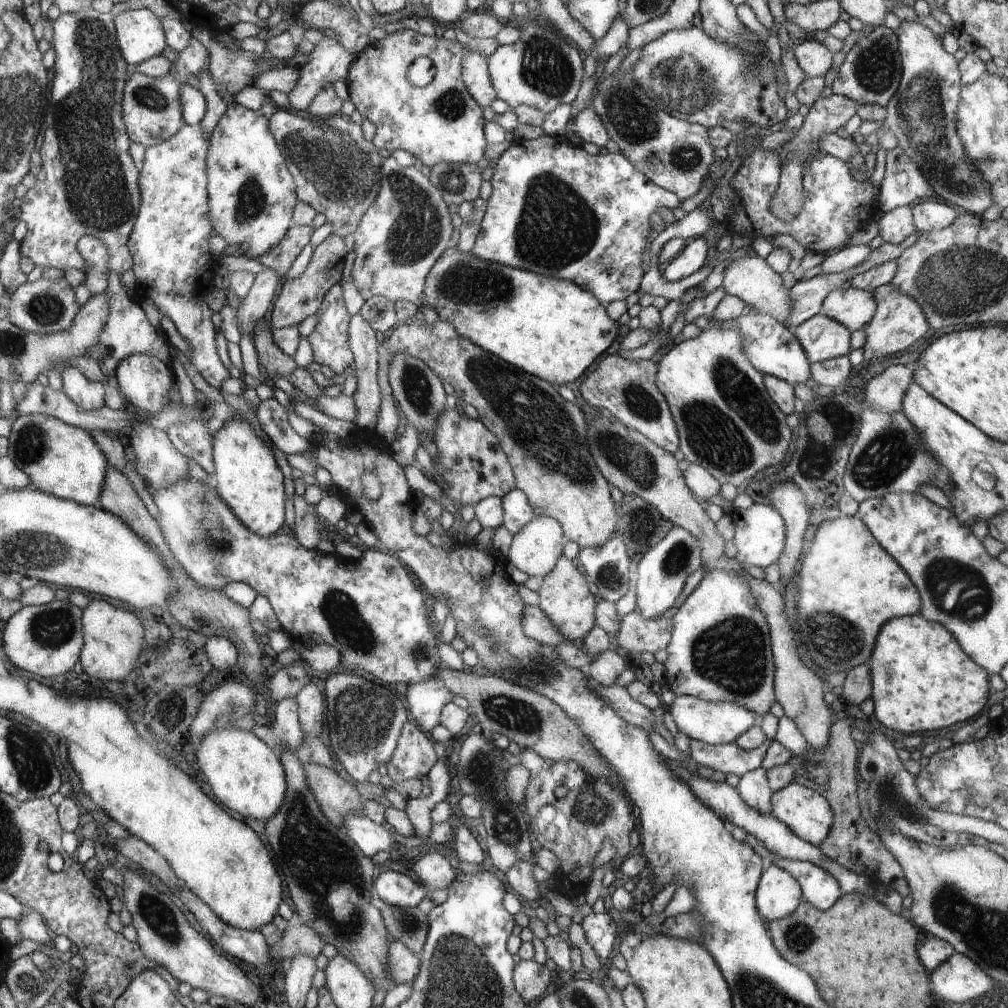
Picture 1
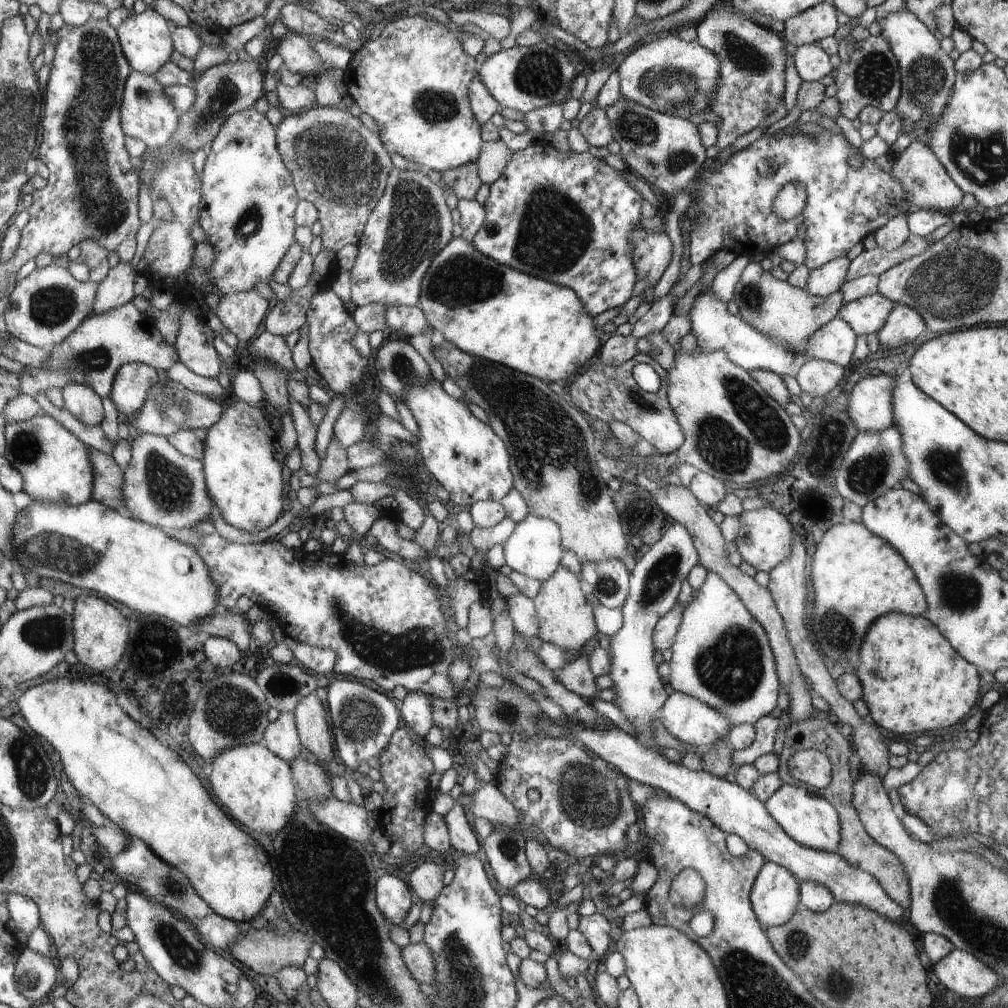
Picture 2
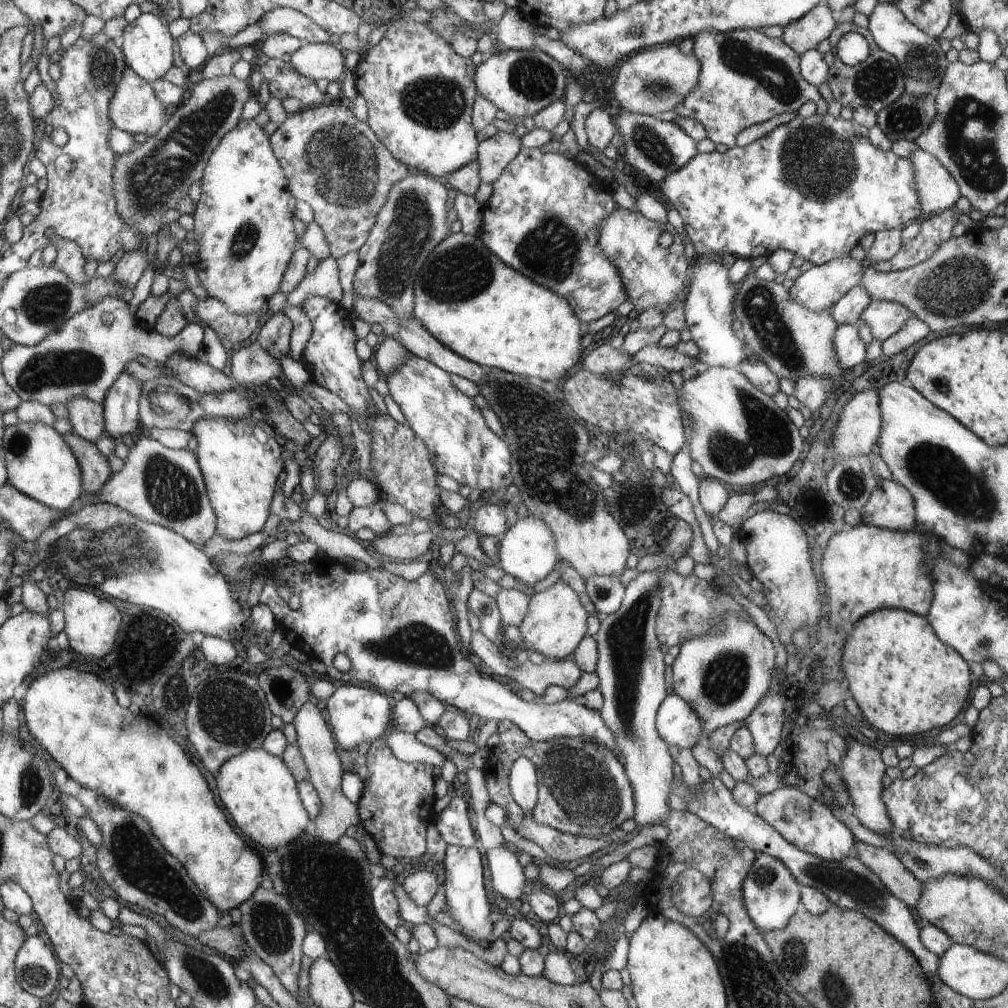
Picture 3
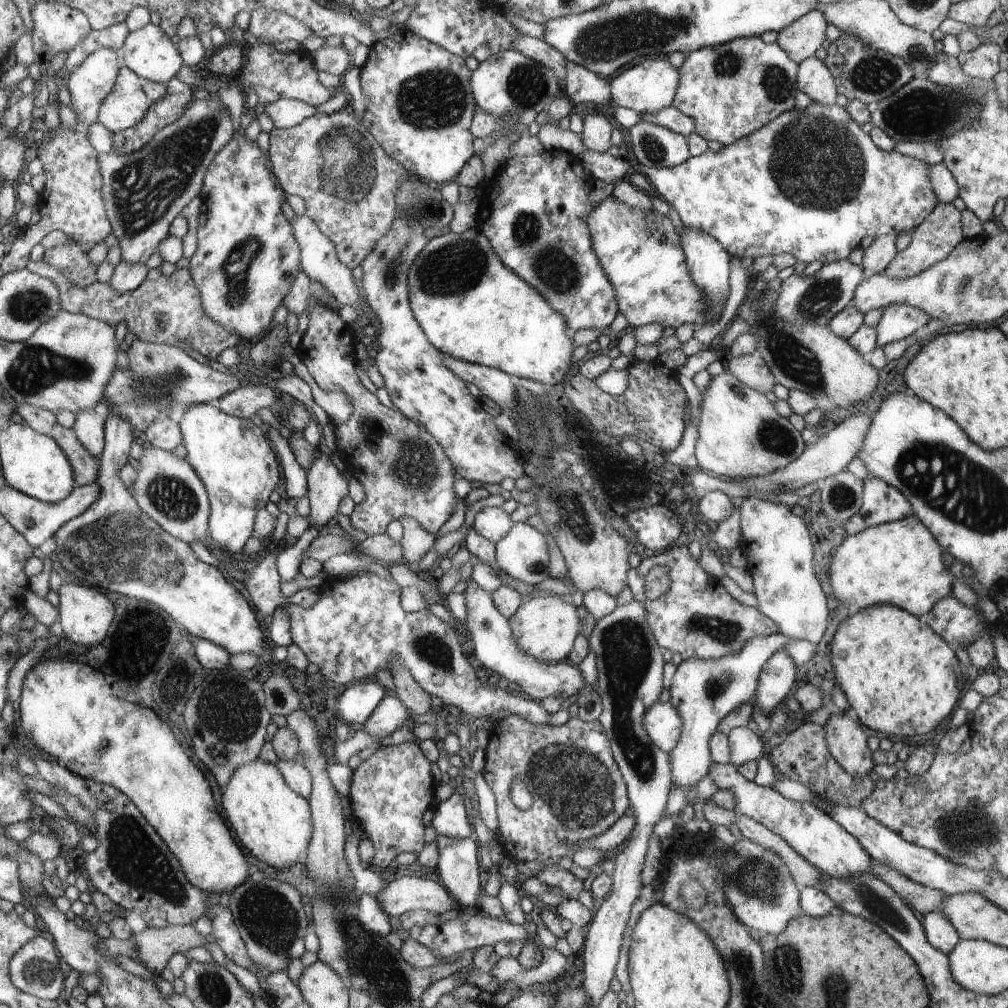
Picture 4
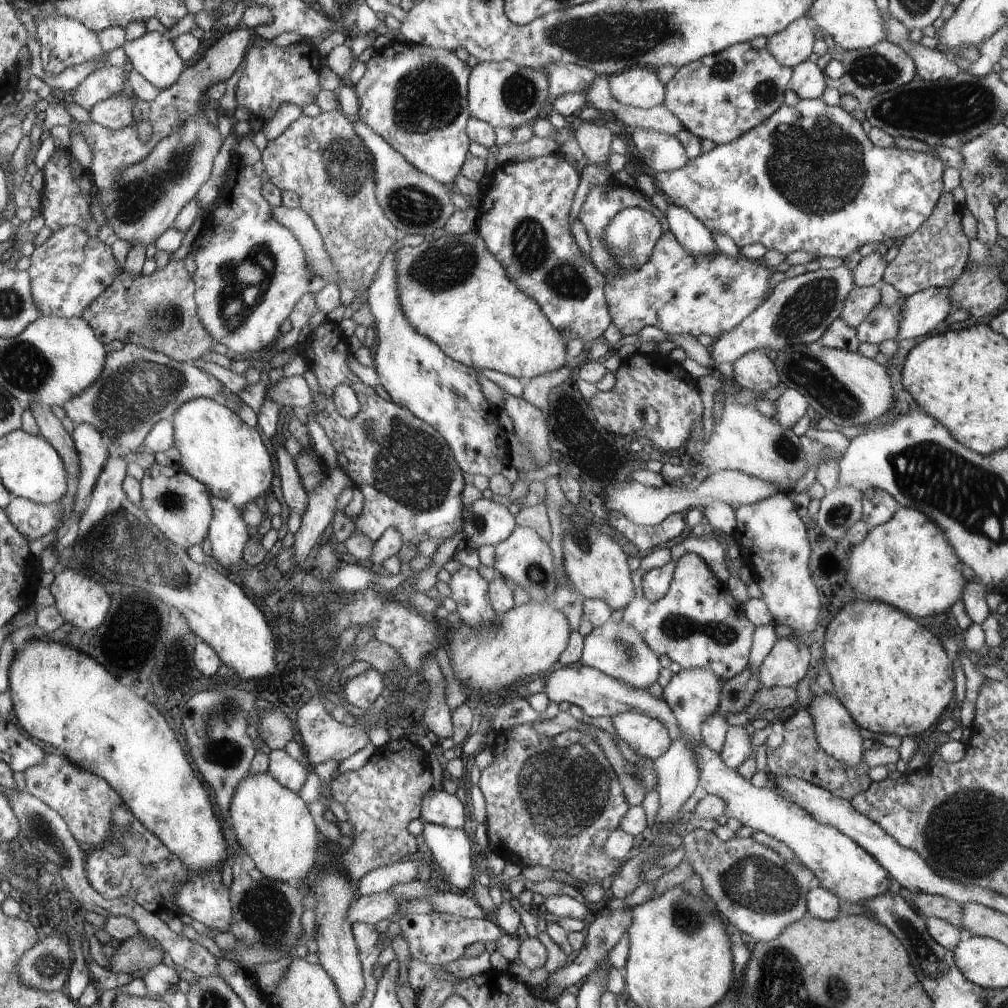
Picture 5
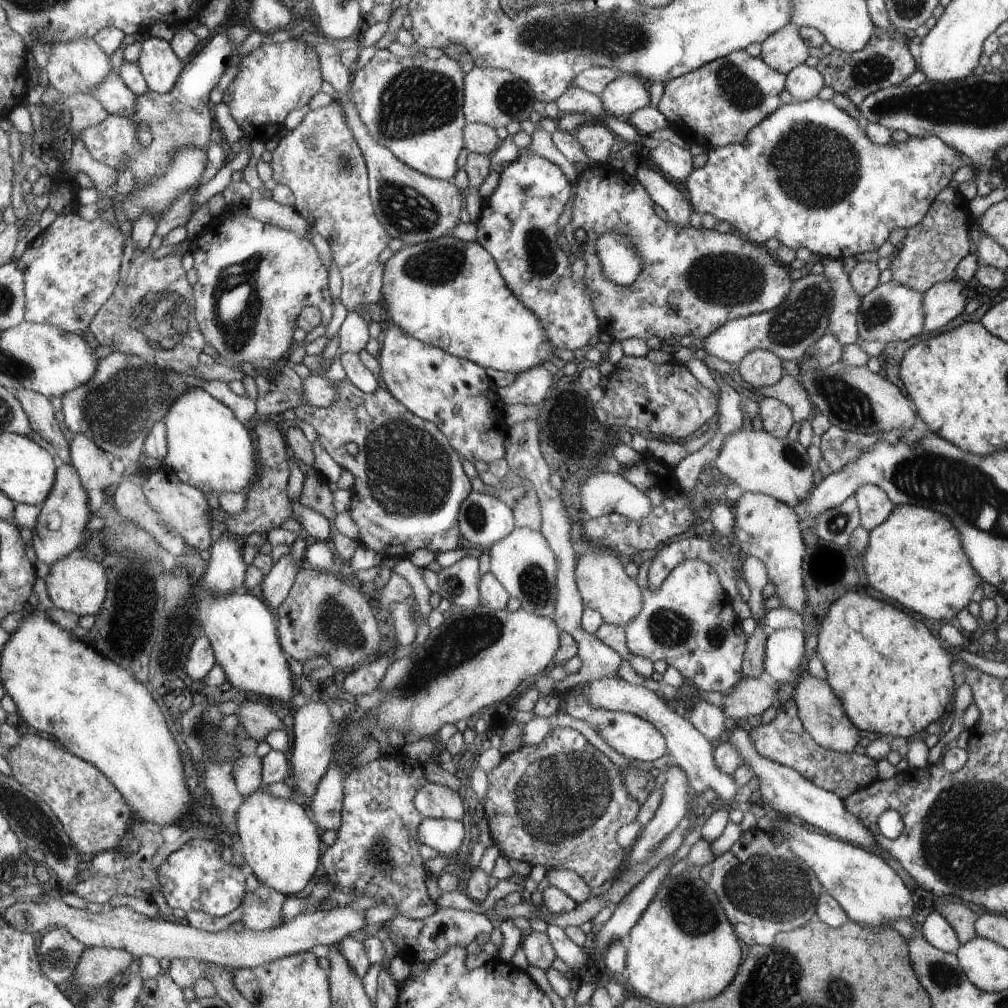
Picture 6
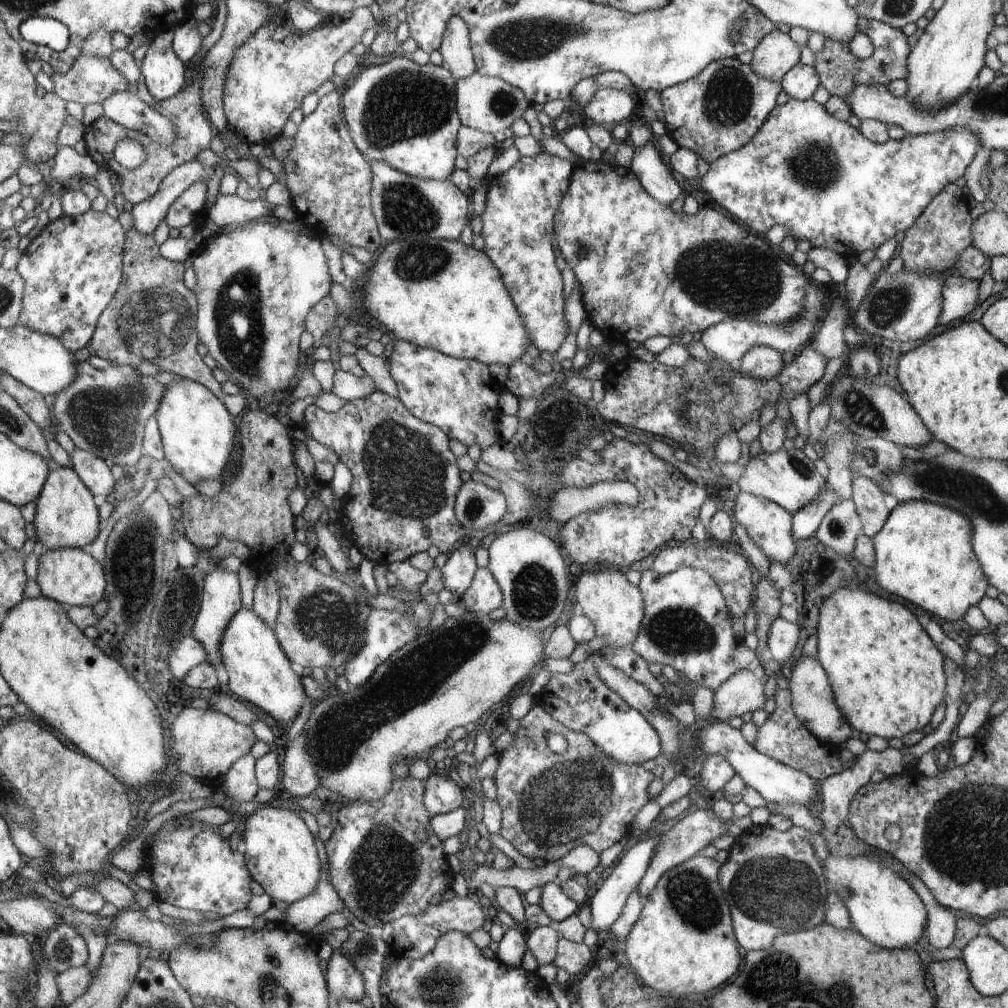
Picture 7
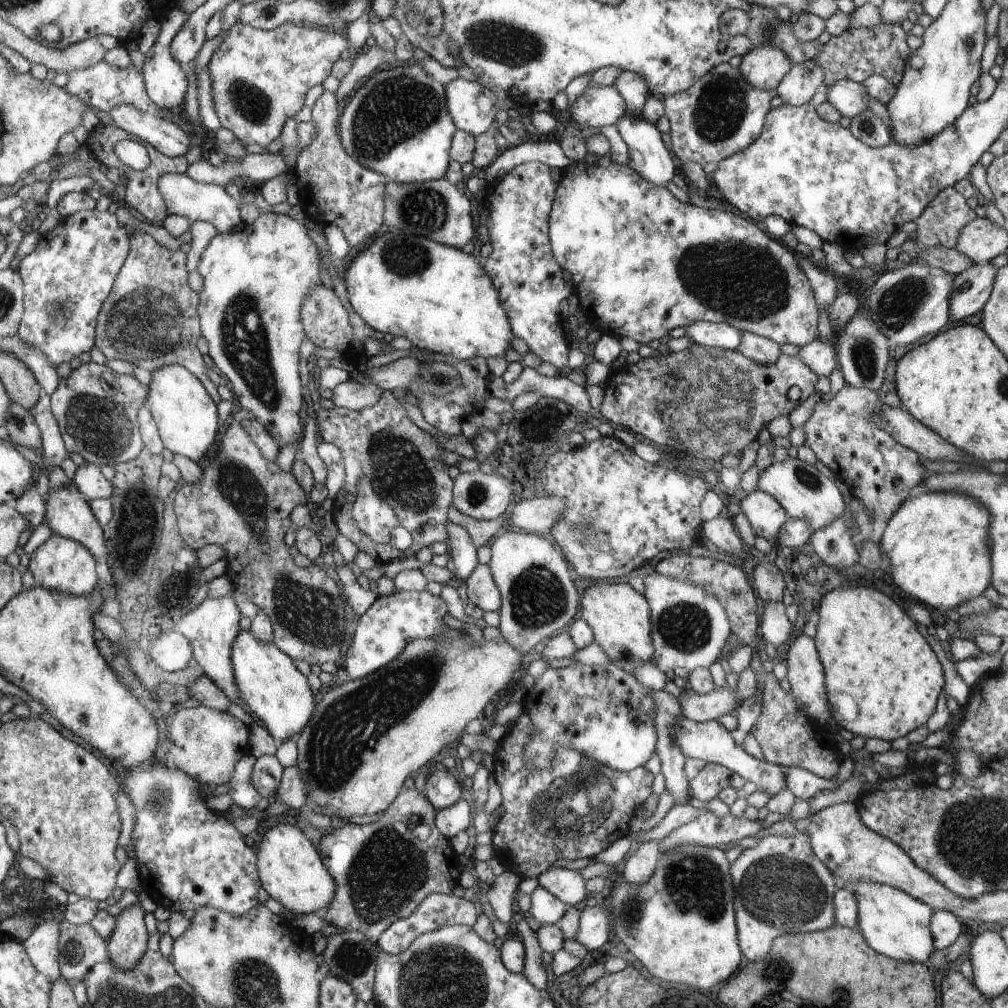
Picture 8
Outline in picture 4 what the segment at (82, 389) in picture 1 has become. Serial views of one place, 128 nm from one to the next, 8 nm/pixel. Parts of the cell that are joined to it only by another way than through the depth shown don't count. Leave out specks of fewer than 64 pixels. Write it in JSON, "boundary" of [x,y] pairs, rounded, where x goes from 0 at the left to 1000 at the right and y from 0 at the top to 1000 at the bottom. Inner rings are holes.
{"boundary":[[[81,406],[74,410],[73,429],[95,454],[102,449],[104,414],[93,406]]]}

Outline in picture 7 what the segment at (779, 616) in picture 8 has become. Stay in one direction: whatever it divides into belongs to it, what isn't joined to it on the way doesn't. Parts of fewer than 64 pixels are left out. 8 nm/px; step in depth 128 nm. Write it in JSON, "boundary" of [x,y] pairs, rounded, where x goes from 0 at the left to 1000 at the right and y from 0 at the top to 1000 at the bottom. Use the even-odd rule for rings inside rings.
{"boundary":[[[772,613],[766,621],[761,633],[762,643],[769,656],[778,657],[792,643],[794,625],[791,619],[786,619]]]}

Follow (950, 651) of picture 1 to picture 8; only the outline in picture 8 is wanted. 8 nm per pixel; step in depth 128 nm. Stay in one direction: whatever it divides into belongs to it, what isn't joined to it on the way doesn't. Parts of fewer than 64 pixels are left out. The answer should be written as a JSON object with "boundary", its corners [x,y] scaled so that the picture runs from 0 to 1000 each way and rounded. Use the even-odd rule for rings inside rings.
{"boundary":[[[864,582],[831,583],[820,587],[812,602],[812,620],[808,635],[812,635],[812,647],[819,655],[818,679],[823,679],[823,700],[827,714],[841,730],[853,728],[859,733],[873,732],[885,736],[887,732],[900,730],[902,726],[919,719],[927,708],[929,692],[937,683],[935,661],[913,631],[907,617],[897,605],[879,589]]]}

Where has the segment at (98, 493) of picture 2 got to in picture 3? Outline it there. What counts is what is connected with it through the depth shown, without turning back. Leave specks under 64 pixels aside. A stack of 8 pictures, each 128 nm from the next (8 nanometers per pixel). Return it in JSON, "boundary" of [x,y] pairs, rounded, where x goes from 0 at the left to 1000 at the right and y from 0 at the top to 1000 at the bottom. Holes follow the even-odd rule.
{"boundary":[[[66,429],[62,433],[69,440],[80,463],[82,484],[85,489],[101,488],[101,484],[112,474],[111,464],[103,450],[93,439],[75,430]]]}

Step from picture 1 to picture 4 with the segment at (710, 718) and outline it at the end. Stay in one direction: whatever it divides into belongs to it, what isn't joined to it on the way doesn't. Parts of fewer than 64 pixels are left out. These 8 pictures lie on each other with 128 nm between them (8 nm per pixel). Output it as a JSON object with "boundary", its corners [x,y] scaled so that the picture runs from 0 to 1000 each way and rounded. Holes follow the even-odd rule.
{"boundary":[[[653,695],[639,708],[639,722],[648,737],[665,748],[675,736],[679,714],[664,696]]]}

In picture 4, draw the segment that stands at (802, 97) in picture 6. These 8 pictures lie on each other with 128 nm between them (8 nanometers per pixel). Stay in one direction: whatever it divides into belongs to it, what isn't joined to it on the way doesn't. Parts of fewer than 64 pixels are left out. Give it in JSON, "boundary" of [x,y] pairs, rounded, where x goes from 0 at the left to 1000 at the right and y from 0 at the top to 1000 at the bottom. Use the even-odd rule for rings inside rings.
{"boundary":[[[810,56],[794,63],[791,70],[793,89],[803,95],[806,100],[828,104],[831,85],[823,67]]]}

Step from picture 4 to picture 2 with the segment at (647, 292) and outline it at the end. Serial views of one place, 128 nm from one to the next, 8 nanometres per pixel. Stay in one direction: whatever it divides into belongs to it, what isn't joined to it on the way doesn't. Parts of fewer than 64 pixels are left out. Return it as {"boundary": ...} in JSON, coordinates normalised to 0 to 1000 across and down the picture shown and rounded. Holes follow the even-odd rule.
{"boundary":[[[638,225],[631,227],[625,238],[630,238],[633,275],[641,276],[642,285],[651,285],[664,263],[672,258],[665,234],[660,230],[645,231]]]}

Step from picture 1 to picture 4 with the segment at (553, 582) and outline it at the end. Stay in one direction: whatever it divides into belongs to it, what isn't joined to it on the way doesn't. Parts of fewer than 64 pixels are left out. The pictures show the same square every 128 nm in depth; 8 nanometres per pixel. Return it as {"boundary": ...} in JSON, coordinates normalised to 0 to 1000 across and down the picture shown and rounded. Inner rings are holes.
{"boundary":[[[531,591],[521,595],[510,611],[505,613],[511,637],[517,645],[529,654],[539,658],[555,658],[567,645],[575,627],[575,613],[571,603],[561,598],[554,591]]]}

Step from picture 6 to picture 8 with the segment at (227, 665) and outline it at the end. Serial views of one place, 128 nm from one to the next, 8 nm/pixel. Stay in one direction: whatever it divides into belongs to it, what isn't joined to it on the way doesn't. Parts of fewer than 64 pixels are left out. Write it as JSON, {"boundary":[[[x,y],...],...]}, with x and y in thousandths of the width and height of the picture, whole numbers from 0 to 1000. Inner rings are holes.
{"boundary":[[[247,625],[236,628],[231,639],[230,656],[240,694],[246,698],[249,708],[260,714],[261,721],[266,723],[270,732],[280,738],[296,729],[314,704],[313,688],[310,687],[303,668],[296,665],[286,649],[272,637],[261,638]]]}

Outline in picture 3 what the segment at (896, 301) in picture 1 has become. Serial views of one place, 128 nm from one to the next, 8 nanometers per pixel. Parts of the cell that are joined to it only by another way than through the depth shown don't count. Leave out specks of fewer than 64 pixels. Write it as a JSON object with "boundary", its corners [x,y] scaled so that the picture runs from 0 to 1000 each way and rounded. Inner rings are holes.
{"boundary":[[[905,312],[891,329],[887,329],[882,336],[875,339],[876,356],[881,356],[895,347],[899,347],[901,343],[917,337],[923,331],[923,326],[918,318]]]}

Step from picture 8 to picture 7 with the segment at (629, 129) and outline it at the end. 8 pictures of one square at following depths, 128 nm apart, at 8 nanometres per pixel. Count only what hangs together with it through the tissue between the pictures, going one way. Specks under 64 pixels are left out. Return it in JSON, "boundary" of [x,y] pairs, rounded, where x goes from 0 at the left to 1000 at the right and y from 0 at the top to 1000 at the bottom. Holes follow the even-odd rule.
{"boundary":[[[648,139],[641,145],[629,146],[625,169],[645,195],[661,204],[667,204],[676,196],[677,188],[669,179],[665,167],[659,163],[655,149],[649,145],[650,142]]]}

